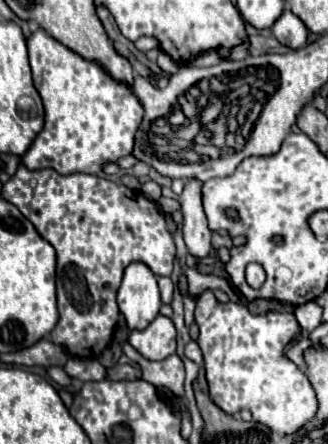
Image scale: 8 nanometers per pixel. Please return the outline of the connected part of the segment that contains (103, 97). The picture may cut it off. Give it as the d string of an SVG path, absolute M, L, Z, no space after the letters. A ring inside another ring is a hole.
M41 27L27 39L35 89L45 107L43 131L21 157L29 171L55 169L61 175L97 175L111 161L131 155L135 133L143 121L143 107L133 89L115 81L101 65L71 51Z

